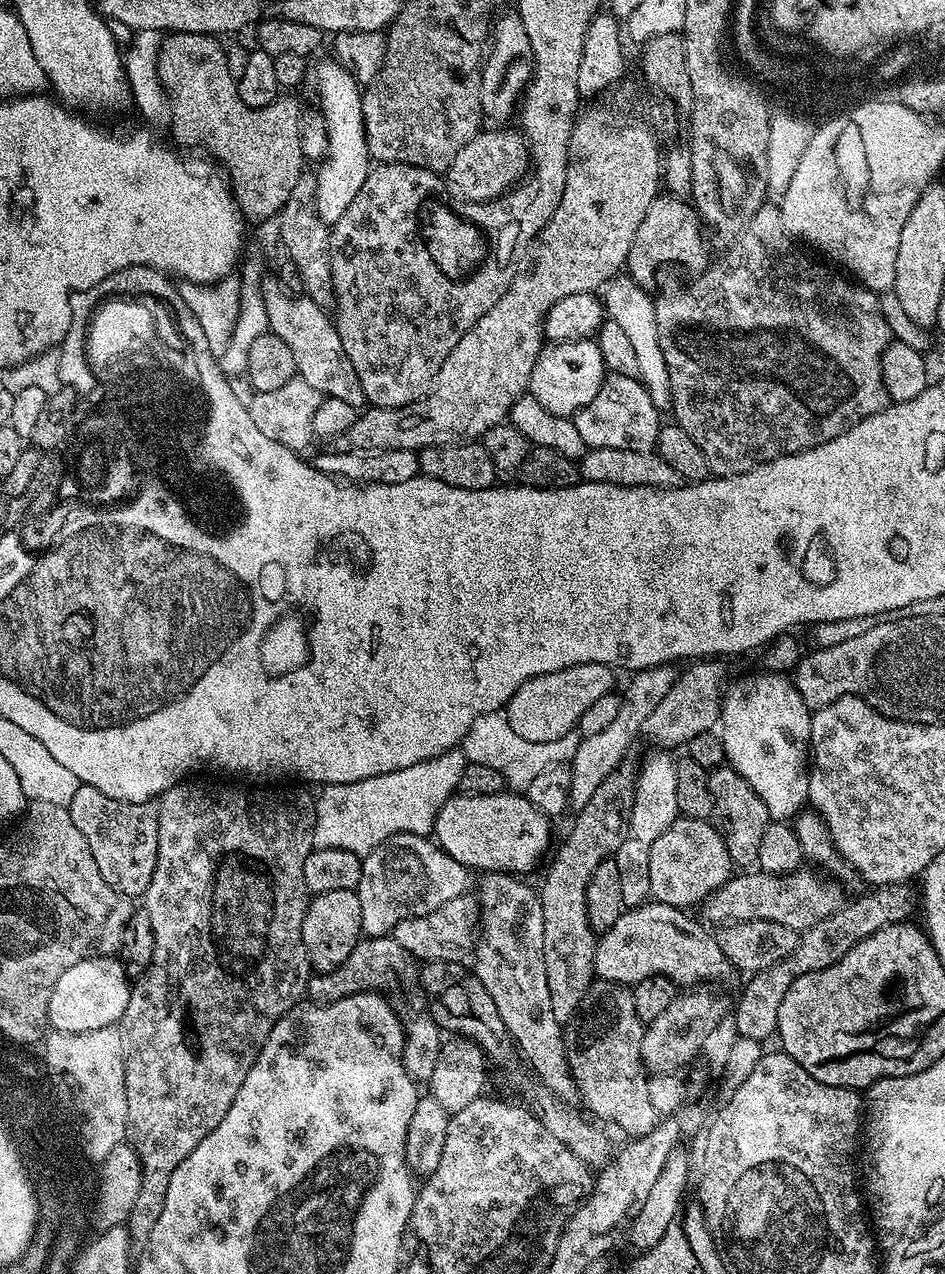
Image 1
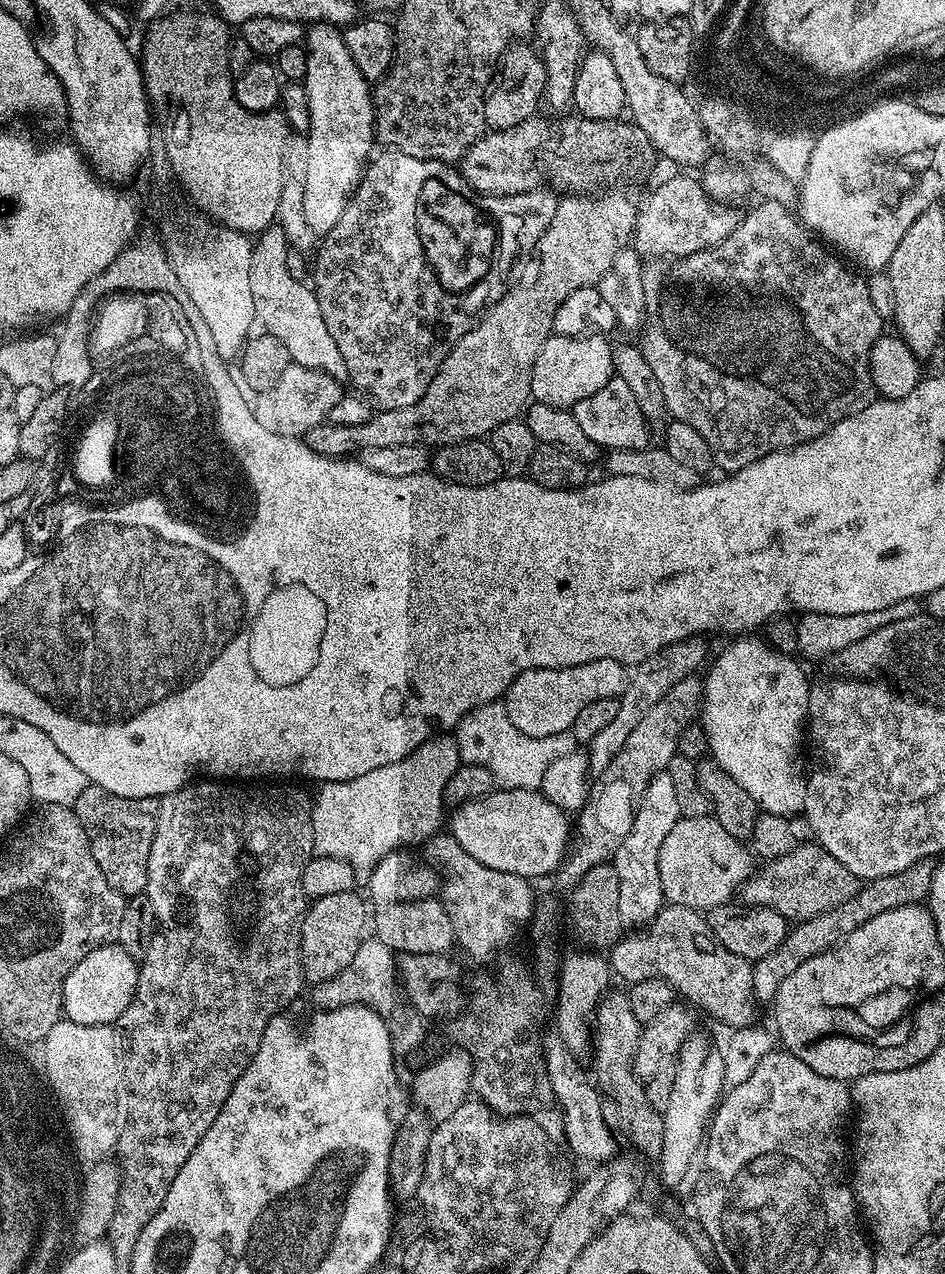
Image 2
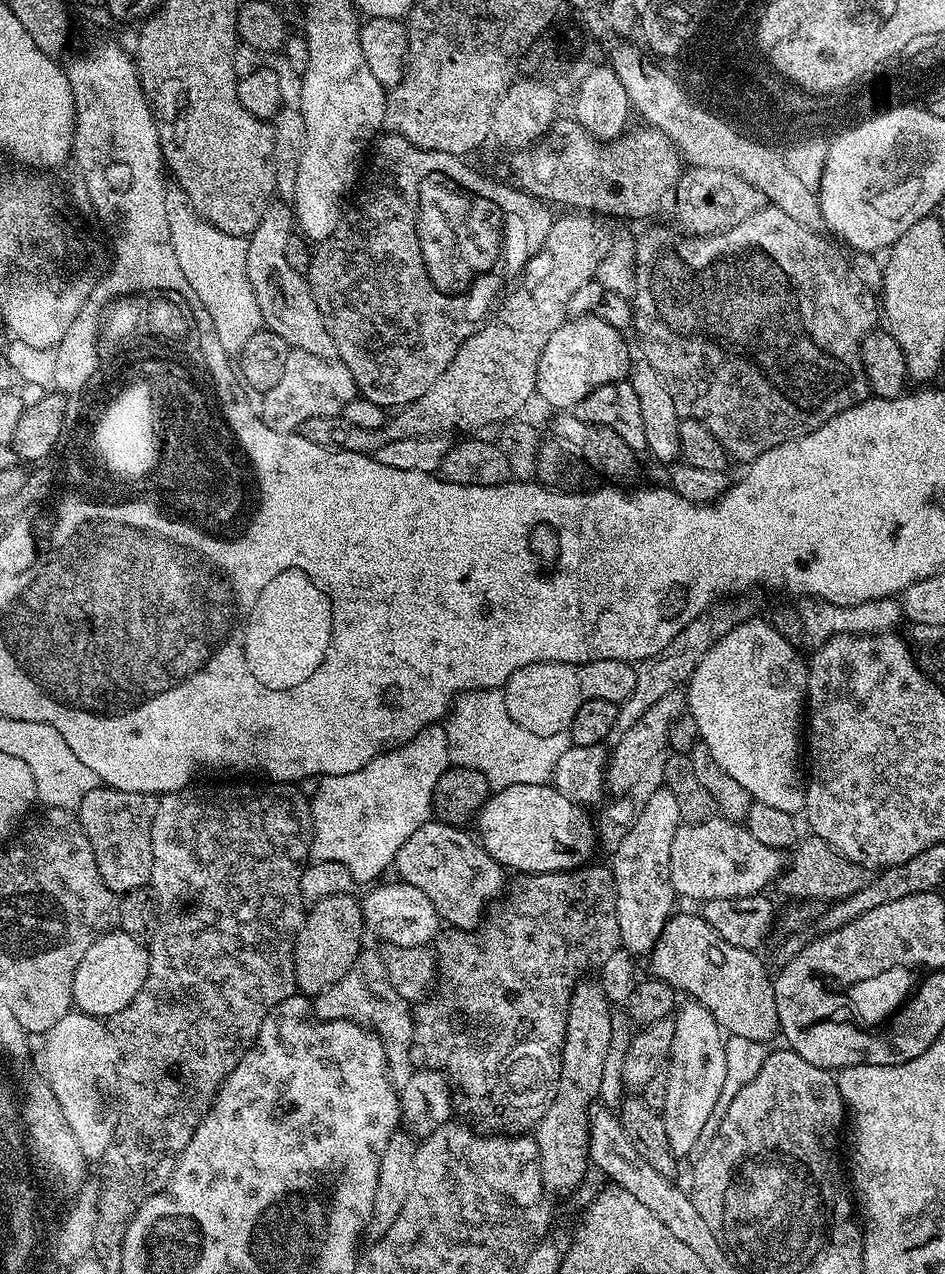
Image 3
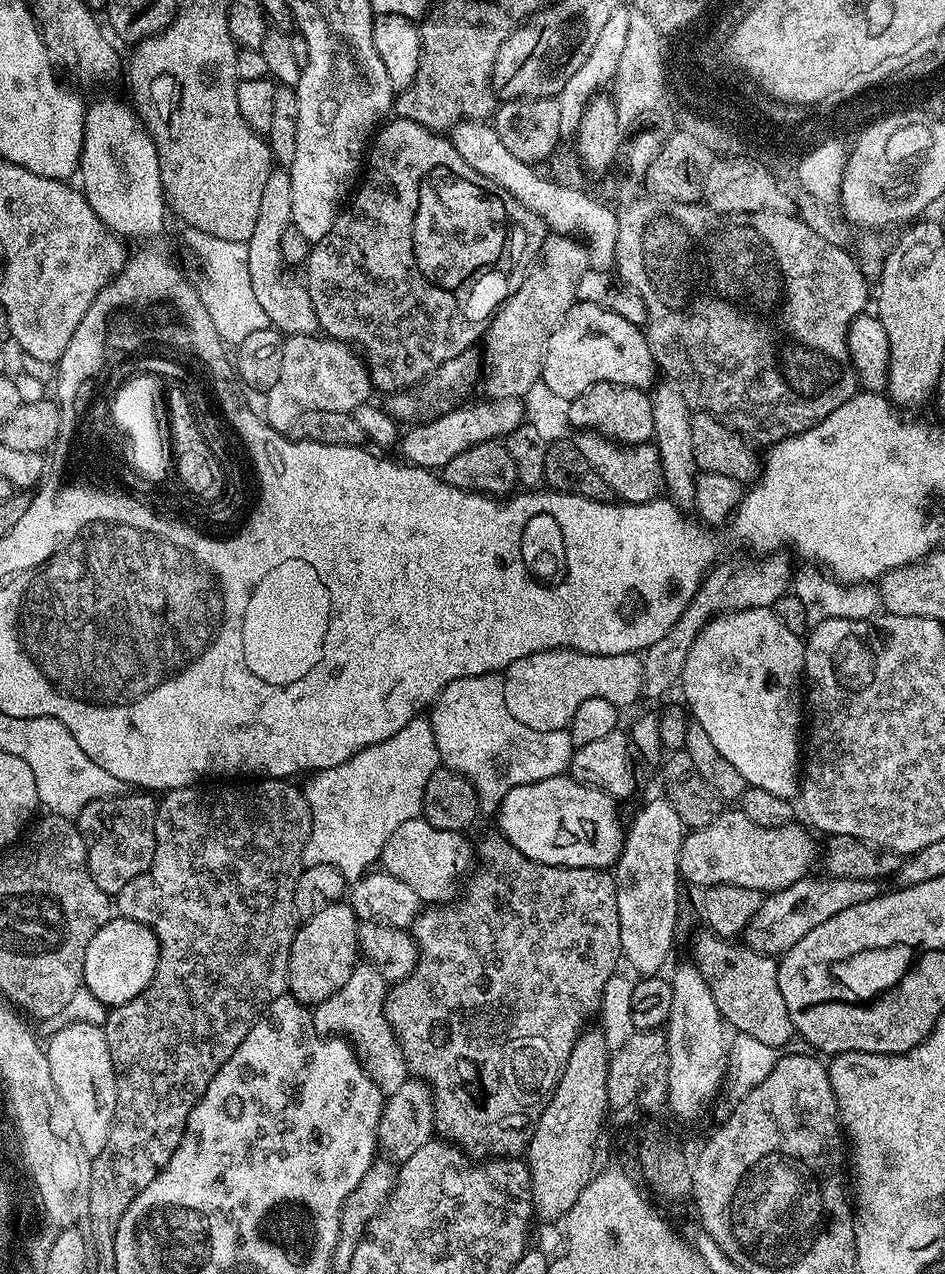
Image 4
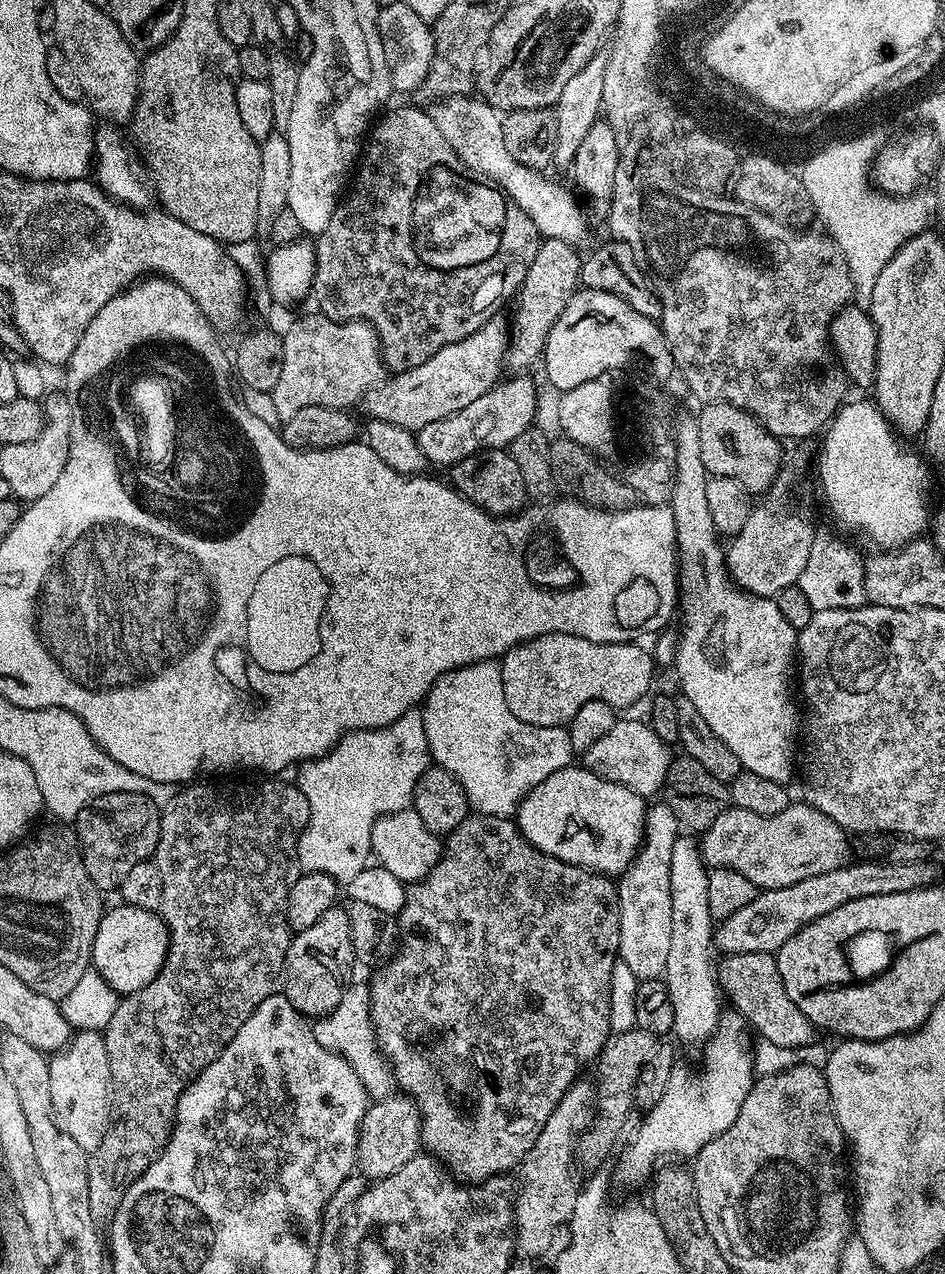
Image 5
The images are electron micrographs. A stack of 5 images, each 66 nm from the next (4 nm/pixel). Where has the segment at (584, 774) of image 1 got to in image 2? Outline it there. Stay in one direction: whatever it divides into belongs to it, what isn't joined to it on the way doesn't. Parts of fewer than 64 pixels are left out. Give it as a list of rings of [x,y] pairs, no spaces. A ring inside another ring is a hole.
[[[692,636],[689,640],[671,644],[631,669],[628,685],[624,687],[624,693],[618,697],[620,701],[618,715],[587,745],[588,767],[593,773],[598,774],[606,770],[606,766],[610,766],[618,750],[626,746],[626,738],[630,738],[630,730],[634,730],[634,726],[642,722],[642,714],[646,714],[646,710],[650,710],[650,706],[654,706],[658,698],[670,694],[672,687],[677,682],[682,682],[682,678],[695,676],[705,667],[709,656],[708,648],[702,641],[700,636]]]

